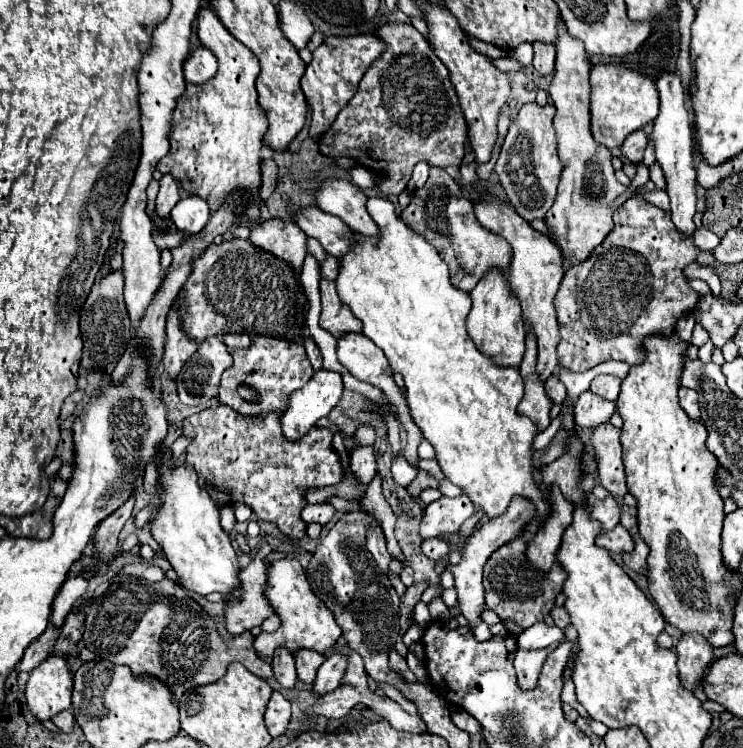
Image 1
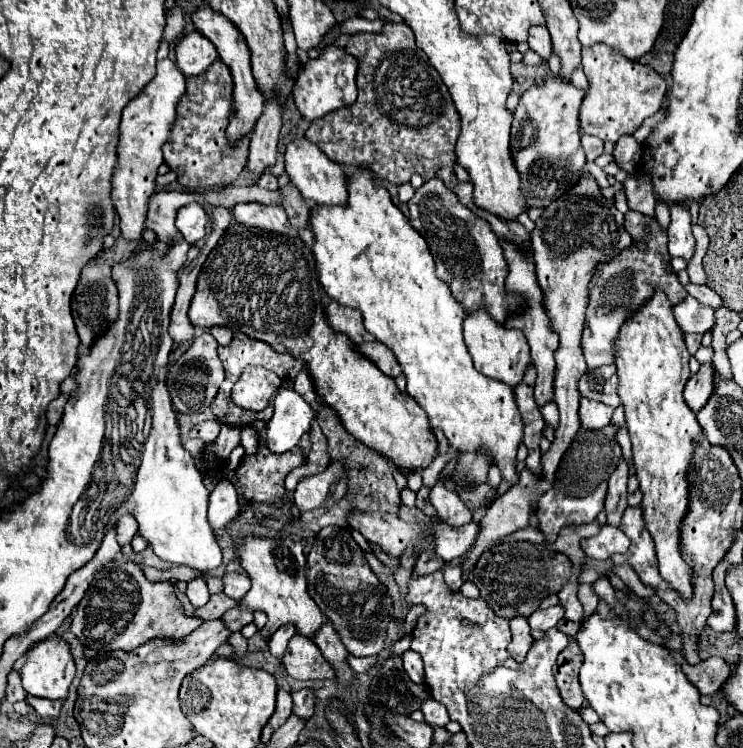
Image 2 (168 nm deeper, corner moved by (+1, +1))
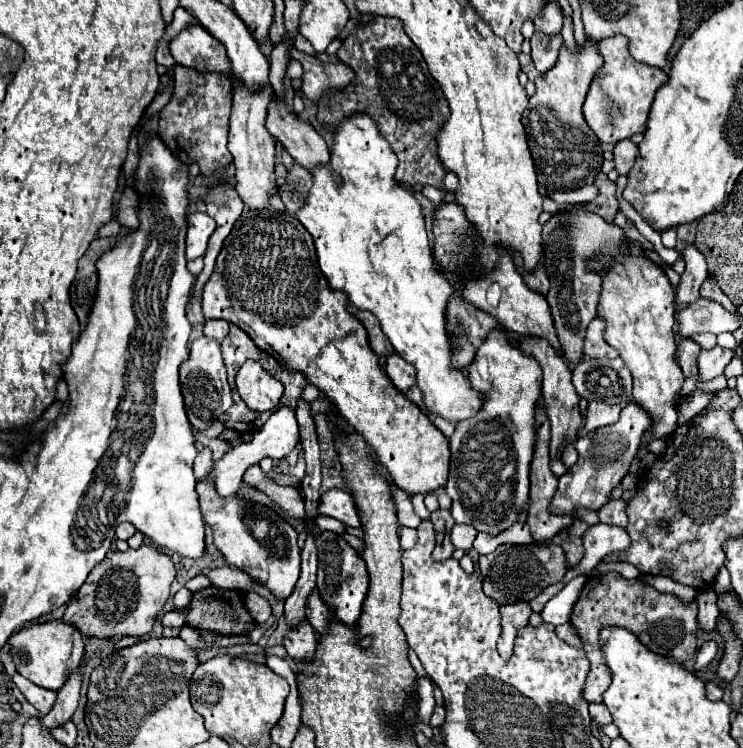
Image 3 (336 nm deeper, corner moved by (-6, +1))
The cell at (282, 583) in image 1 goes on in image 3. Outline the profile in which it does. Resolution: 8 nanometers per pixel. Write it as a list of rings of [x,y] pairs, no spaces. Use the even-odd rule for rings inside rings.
[[[201,479],[197,483],[197,493],[203,519],[213,529],[215,545],[225,555],[225,559],[257,579],[273,593],[275,599],[285,601],[293,593],[295,581],[299,579],[301,571],[301,549],[297,545],[297,531],[265,505],[239,501],[237,497],[221,497],[215,491],[211,479]]]

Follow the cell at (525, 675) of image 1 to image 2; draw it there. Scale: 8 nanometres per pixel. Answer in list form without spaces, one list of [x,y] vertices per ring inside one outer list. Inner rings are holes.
[[[522,615],[512,617],[510,619],[510,633],[512,633],[512,641],[508,643],[508,653],[520,663],[526,657],[526,653],[530,649],[530,641],[532,641],[528,619]]]

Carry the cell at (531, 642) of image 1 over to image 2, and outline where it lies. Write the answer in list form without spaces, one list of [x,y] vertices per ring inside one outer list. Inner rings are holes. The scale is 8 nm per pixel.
[[[554,605],[554,607],[548,607],[548,609],[538,609],[534,611],[530,617],[528,617],[528,623],[532,629],[552,629],[556,627],[556,623],[564,617],[564,609],[560,605]]]

